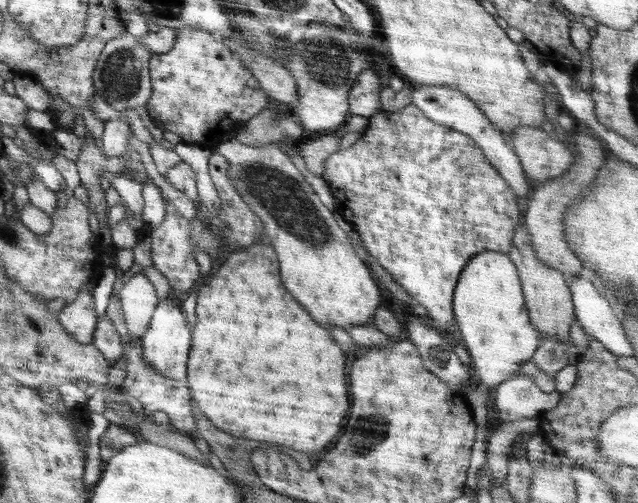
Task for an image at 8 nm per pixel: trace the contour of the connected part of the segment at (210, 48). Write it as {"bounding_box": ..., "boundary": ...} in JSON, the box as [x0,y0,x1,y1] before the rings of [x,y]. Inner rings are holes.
{"bounding_box":[145,27,270,145],"boundary":[[[184,27],[178,29],[175,39],[174,46],[168,52],[153,53],[149,62],[152,92],[145,109],[156,127],[178,134],[184,143],[204,145],[240,129],[241,124],[264,110],[270,97],[261,89],[251,70],[244,66],[243,60],[223,43],[222,38],[205,30]]]}

